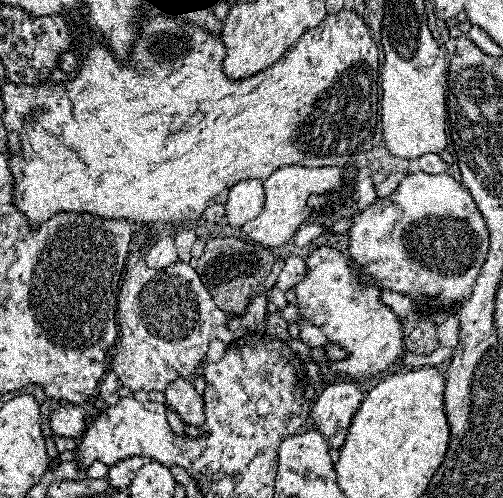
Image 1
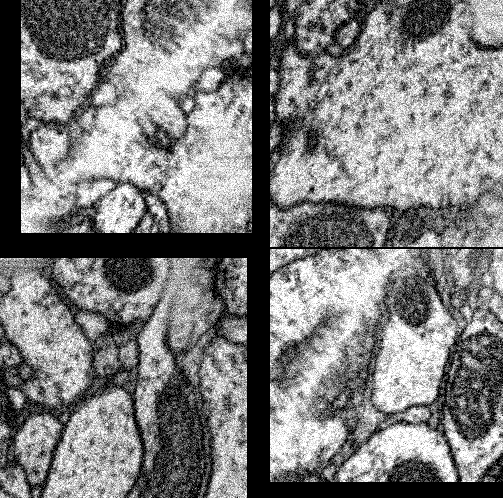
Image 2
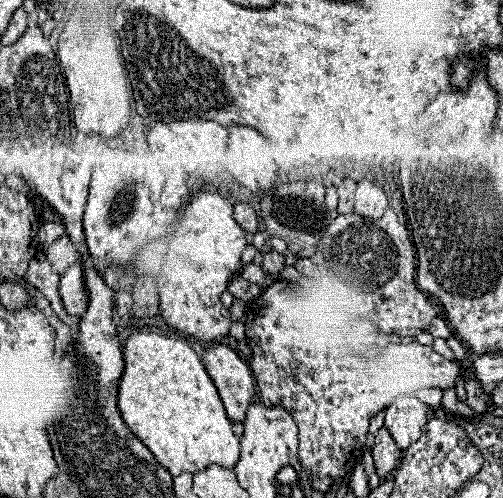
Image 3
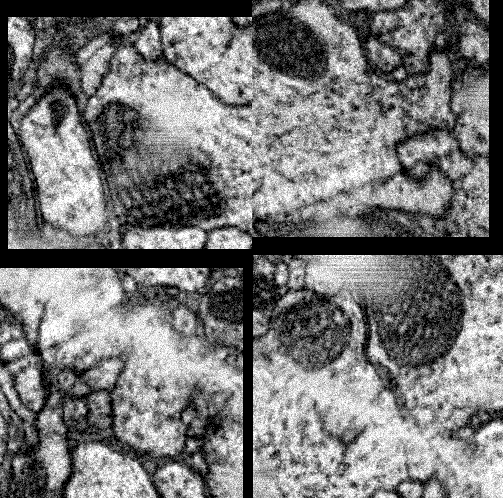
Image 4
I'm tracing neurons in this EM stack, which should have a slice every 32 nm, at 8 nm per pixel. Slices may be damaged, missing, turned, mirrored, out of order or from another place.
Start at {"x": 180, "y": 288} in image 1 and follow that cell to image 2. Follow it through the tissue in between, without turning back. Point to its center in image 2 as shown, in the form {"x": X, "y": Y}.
{"x": 176, "y": 34}

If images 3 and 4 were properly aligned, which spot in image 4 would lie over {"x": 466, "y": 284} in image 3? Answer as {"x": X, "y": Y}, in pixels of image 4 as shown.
{"x": 416, "y": 356}

